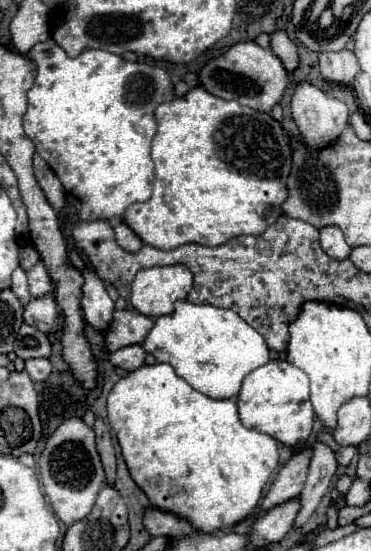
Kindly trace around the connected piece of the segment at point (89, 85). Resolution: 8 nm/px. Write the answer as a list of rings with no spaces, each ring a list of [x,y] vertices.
[[[53,39],[33,45],[27,57],[35,63],[35,81],[27,93],[25,135],[63,183],[65,199],[77,209],[77,215],[83,221],[117,219],[129,205],[147,201],[153,195],[155,181],[155,163],[149,155],[157,131],[153,113],[157,105],[175,97],[169,75],[157,65],[131,63],[101,49],[85,49],[79,57],[71,59]]]

